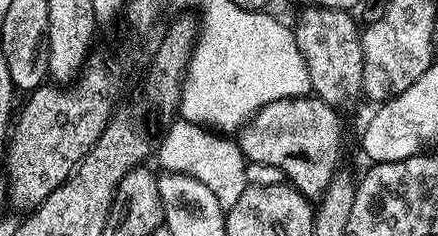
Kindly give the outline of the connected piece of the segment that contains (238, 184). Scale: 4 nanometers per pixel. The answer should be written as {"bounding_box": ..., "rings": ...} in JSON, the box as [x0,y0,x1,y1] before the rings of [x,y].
{"bounding_box":[159,118,249,210],"rings":[[[182,118],[176,119],[160,144],[159,163],[164,171],[185,173],[201,182],[204,191],[226,210],[233,207],[249,186],[246,180],[247,161],[238,143],[226,135],[205,129]]]}

